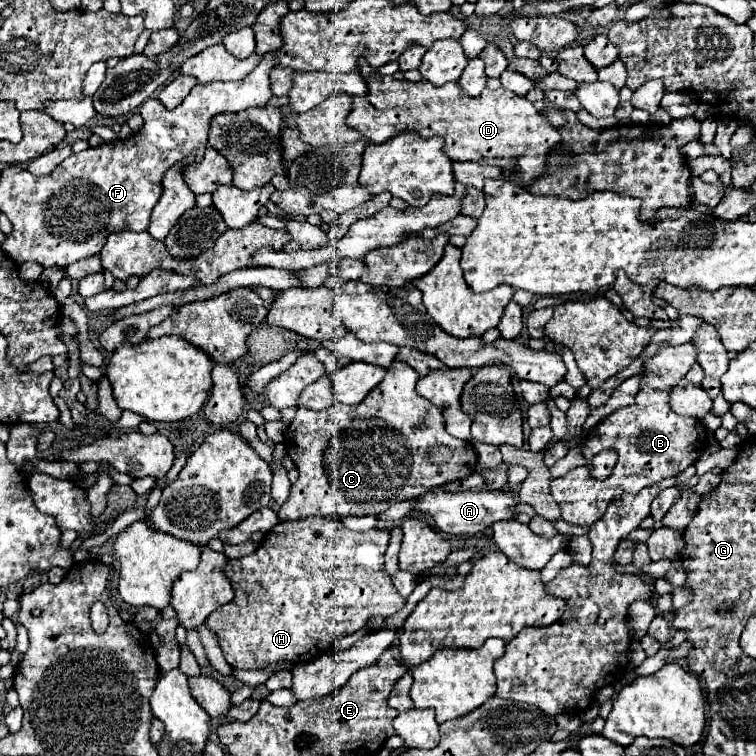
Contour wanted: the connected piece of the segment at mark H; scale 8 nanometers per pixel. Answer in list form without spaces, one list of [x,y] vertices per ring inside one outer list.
[[[304,517],[304,519],[296,519],[296,521],[282,521],[278,523],[270,533],[266,533],[264,541],[260,543],[260,547],[246,557],[240,559],[230,559],[224,565],[224,575],[230,579],[232,589],[234,589],[234,599],[226,605],[222,605],[222,609],[216,609],[216,613],[212,613],[206,621],[206,625],[214,631],[218,645],[226,657],[226,661],[234,667],[234,669],[258,669],[264,665],[272,665],[278,661],[288,661],[288,663],[308,663],[314,661],[316,657],[320,657],[322,653],[330,651],[330,645],[336,645],[340,639],[344,639],[346,635],[362,629],[368,621],[368,617],[374,615],[382,615],[382,617],[390,617],[392,613],[396,613],[398,609],[404,607],[404,599],[398,595],[396,587],[392,585],[392,579],[384,573],[384,554],[390,541],[390,531],[388,529],[370,529],[370,531],[350,531],[346,529],[338,519],[334,517]]]

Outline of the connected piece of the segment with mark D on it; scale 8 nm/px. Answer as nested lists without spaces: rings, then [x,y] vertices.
[[[362,59],[360,75],[368,83],[368,95],[354,97],[354,107],[346,123],[370,143],[384,143],[406,131],[416,131],[424,139],[438,135],[446,139],[444,151],[452,161],[496,165],[508,181],[514,181],[512,173],[518,167],[518,185],[522,187],[532,185],[544,175],[546,157],[562,143],[558,129],[526,97],[516,97],[516,93],[508,93],[502,87],[496,91],[484,89],[478,97],[466,97],[458,83],[436,87],[428,81],[398,81],[380,75]]]

